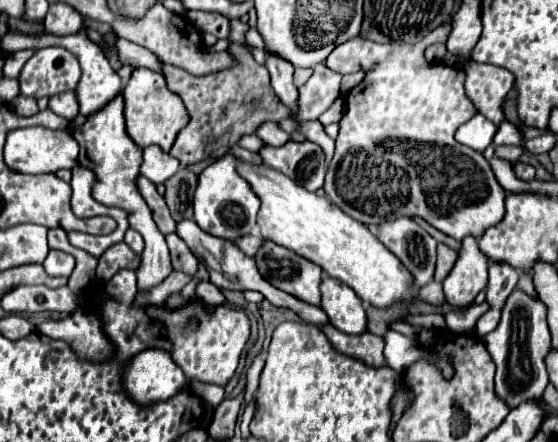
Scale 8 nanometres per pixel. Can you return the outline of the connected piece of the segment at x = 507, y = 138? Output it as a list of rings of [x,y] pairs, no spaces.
[[[504,121],[504,123],[498,127],[492,143],[484,149],[484,157],[492,159],[496,145],[522,145],[522,141],[524,141],[524,133],[522,133],[520,125],[510,123],[510,121]]]

